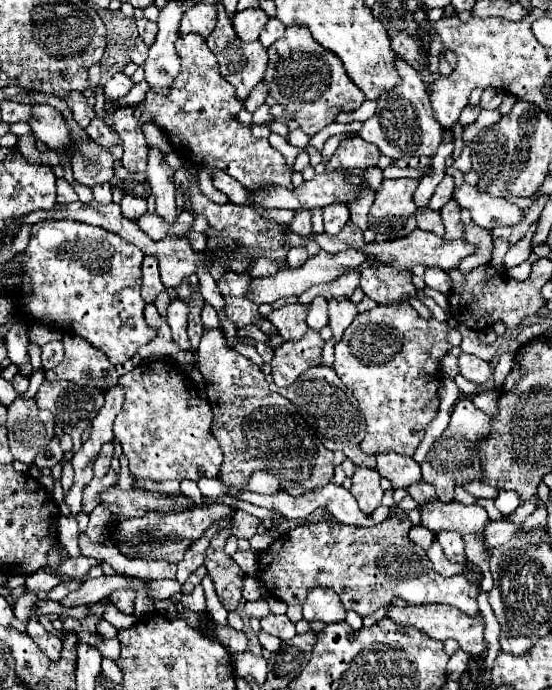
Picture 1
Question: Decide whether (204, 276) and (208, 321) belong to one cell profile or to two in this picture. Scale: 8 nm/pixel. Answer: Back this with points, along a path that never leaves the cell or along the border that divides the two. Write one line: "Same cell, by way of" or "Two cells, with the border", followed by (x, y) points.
Two cells, with the border (204, 302), (210, 303), (217, 310), (218, 316), (222, 320)

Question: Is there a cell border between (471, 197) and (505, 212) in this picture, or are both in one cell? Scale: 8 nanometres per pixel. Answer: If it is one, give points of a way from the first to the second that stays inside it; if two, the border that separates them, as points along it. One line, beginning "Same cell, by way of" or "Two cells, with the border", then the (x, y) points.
Same cell, by way of (486, 210)

